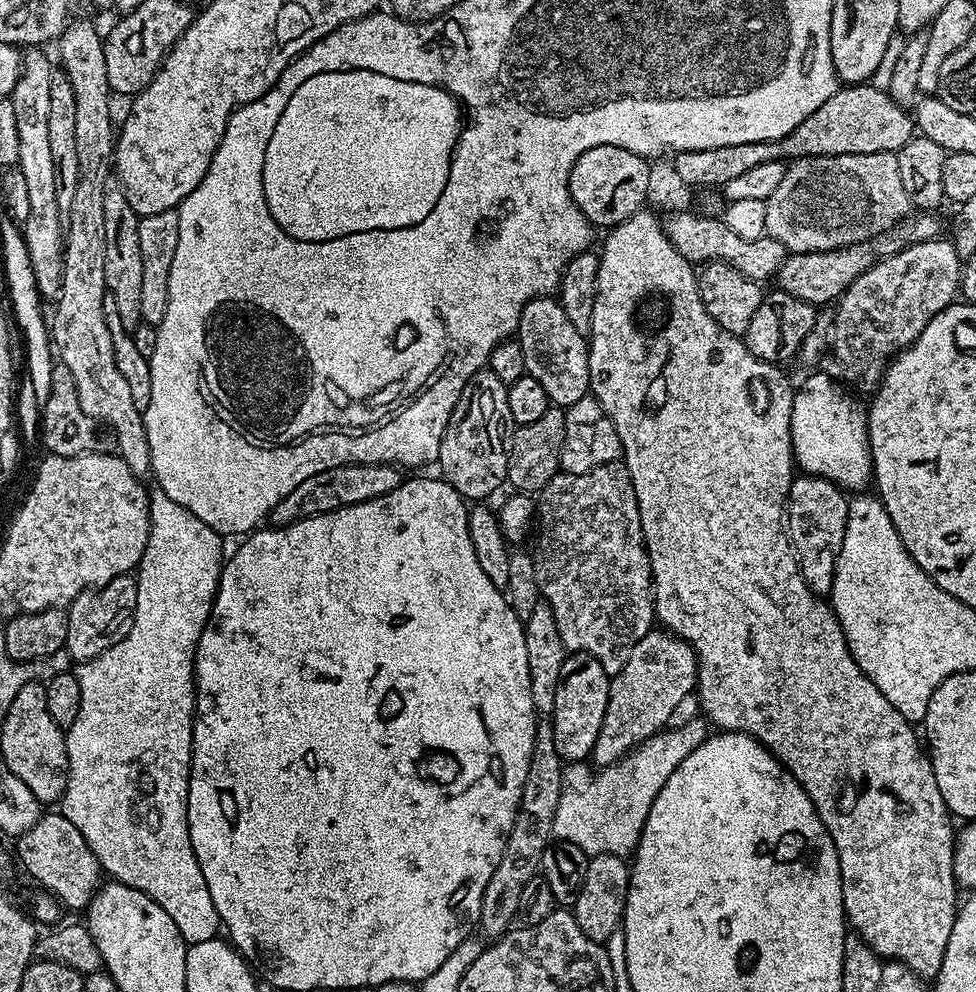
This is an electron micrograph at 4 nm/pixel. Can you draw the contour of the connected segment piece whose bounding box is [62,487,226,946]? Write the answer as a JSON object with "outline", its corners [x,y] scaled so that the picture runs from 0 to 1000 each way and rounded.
{"outline":[[[157,491],[152,501],[152,545],[150,546],[150,554],[145,558],[141,570],[141,576],[138,578],[139,594],[141,595],[141,607],[137,615],[137,623],[133,635],[129,638],[117,651],[113,651],[113,655],[109,655],[105,659],[100,659],[95,665],[87,665],[77,674],[78,682],[80,683],[80,696],[84,696],[84,709],[80,712],[80,724],[76,724],[76,732],[68,735],[68,756],[70,757],[70,791],[66,797],[66,805],[64,807],[64,820],[80,835],[84,845],[88,847],[92,857],[99,865],[99,869],[108,880],[116,888],[123,888],[131,894],[140,895],[142,898],[149,899],[153,905],[166,913],[167,917],[174,922],[190,951],[194,954],[203,950],[211,950],[224,943],[226,936],[225,922],[219,914],[219,905],[215,905],[215,897],[211,893],[211,885],[207,885],[207,877],[203,873],[203,865],[197,856],[195,849],[195,837],[193,836],[193,781],[197,775],[197,727],[201,725],[201,656],[203,655],[203,647],[207,643],[207,635],[213,626],[213,620],[217,618],[217,608],[221,605],[221,596],[225,593],[225,575],[232,568],[232,555],[230,556],[231,545],[225,537],[220,536],[215,530],[211,530],[211,526],[207,526],[207,522],[199,522],[199,518],[195,518],[195,514],[191,514],[189,510],[182,510],[182,506],[175,505],[170,502],[170,498],[165,492]]]}

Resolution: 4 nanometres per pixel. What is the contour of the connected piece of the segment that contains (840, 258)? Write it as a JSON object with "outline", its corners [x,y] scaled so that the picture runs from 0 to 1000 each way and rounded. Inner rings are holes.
{"outline":[[[945,214],[940,218],[942,220],[930,220],[908,235],[883,245],[852,253],[806,257],[797,275],[798,293],[813,296],[814,299],[830,304],[837,310],[850,303],[858,303],[874,283],[887,271],[893,270],[899,262],[918,257],[934,246],[960,241],[964,237],[960,217]]]}

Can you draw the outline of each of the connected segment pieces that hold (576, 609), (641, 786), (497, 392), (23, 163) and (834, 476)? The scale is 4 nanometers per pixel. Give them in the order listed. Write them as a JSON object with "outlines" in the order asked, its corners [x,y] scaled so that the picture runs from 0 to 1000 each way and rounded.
{"outlines":[[[[632,466],[629,468],[618,468],[609,474],[605,474],[595,480],[584,480],[581,478],[572,478],[560,488],[556,496],[551,500],[551,532],[554,532],[553,541],[549,544],[549,556],[547,555],[547,564],[549,566],[549,578],[551,579],[551,591],[553,592],[553,600],[568,615],[568,627],[572,631],[572,639],[576,643],[579,654],[583,658],[599,657],[609,663],[613,663],[613,667],[617,667],[617,671],[623,676],[624,682],[629,682],[636,677],[641,671],[641,663],[645,663],[645,655],[650,655],[650,651],[654,651],[654,647],[662,640],[663,637],[669,636],[670,633],[670,598],[667,594],[668,591],[668,572],[664,566],[664,553],[660,550],[660,539],[658,538],[658,526],[656,525],[656,515],[654,514],[654,502],[650,498],[650,490],[648,484],[643,480],[643,473],[639,471],[638,467]]],[[[716,722],[697,734],[684,734],[673,739],[635,767],[612,778],[603,767],[581,769],[575,780],[567,844],[584,848],[605,865],[617,861],[637,864],[647,862],[656,850],[666,815],[669,814],[678,793],[695,772],[711,759],[726,741],[727,732],[724,725]]],[[[503,373],[488,375],[482,385],[477,385],[461,417],[461,425],[457,429],[451,451],[450,479],[476,505],[499,505],[496,503],[503,496],[517,491],[520,483],[520,449],[526,434],[520,388],[515,387]]],[[[29,50],[24,53],[20,77],[10,100],[14,107],[14,124],[18,127],[18,172],[28,184],[31,203],[30,219],[23,225],[23,233],[30,253],[31,267],[34,269],[38,292],[42,299],[56,300],[61,297],[64,276],[66,275],[67,227],[59,212],[59,196],[55,192],[55,158],[51,152],[51,79],[55,72],[44,51]]],[[[834,377],[813,396],[811,457],[823,477],[849,484],[866,495],[879,496],[894,481],[889,415],[888,408],[865,391],[846,377]]]]}

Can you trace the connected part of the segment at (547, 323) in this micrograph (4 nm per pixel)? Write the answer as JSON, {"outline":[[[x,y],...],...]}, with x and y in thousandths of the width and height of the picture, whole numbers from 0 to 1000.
{"outline":[[[554,300],[540,306],[533,318],[531,342],[535,357],[539,357],[540,378],[555,385],[555,393],[559,393],[567,408],[581,409],[603,398],[602,345],[588,333],[573,301]]]}

